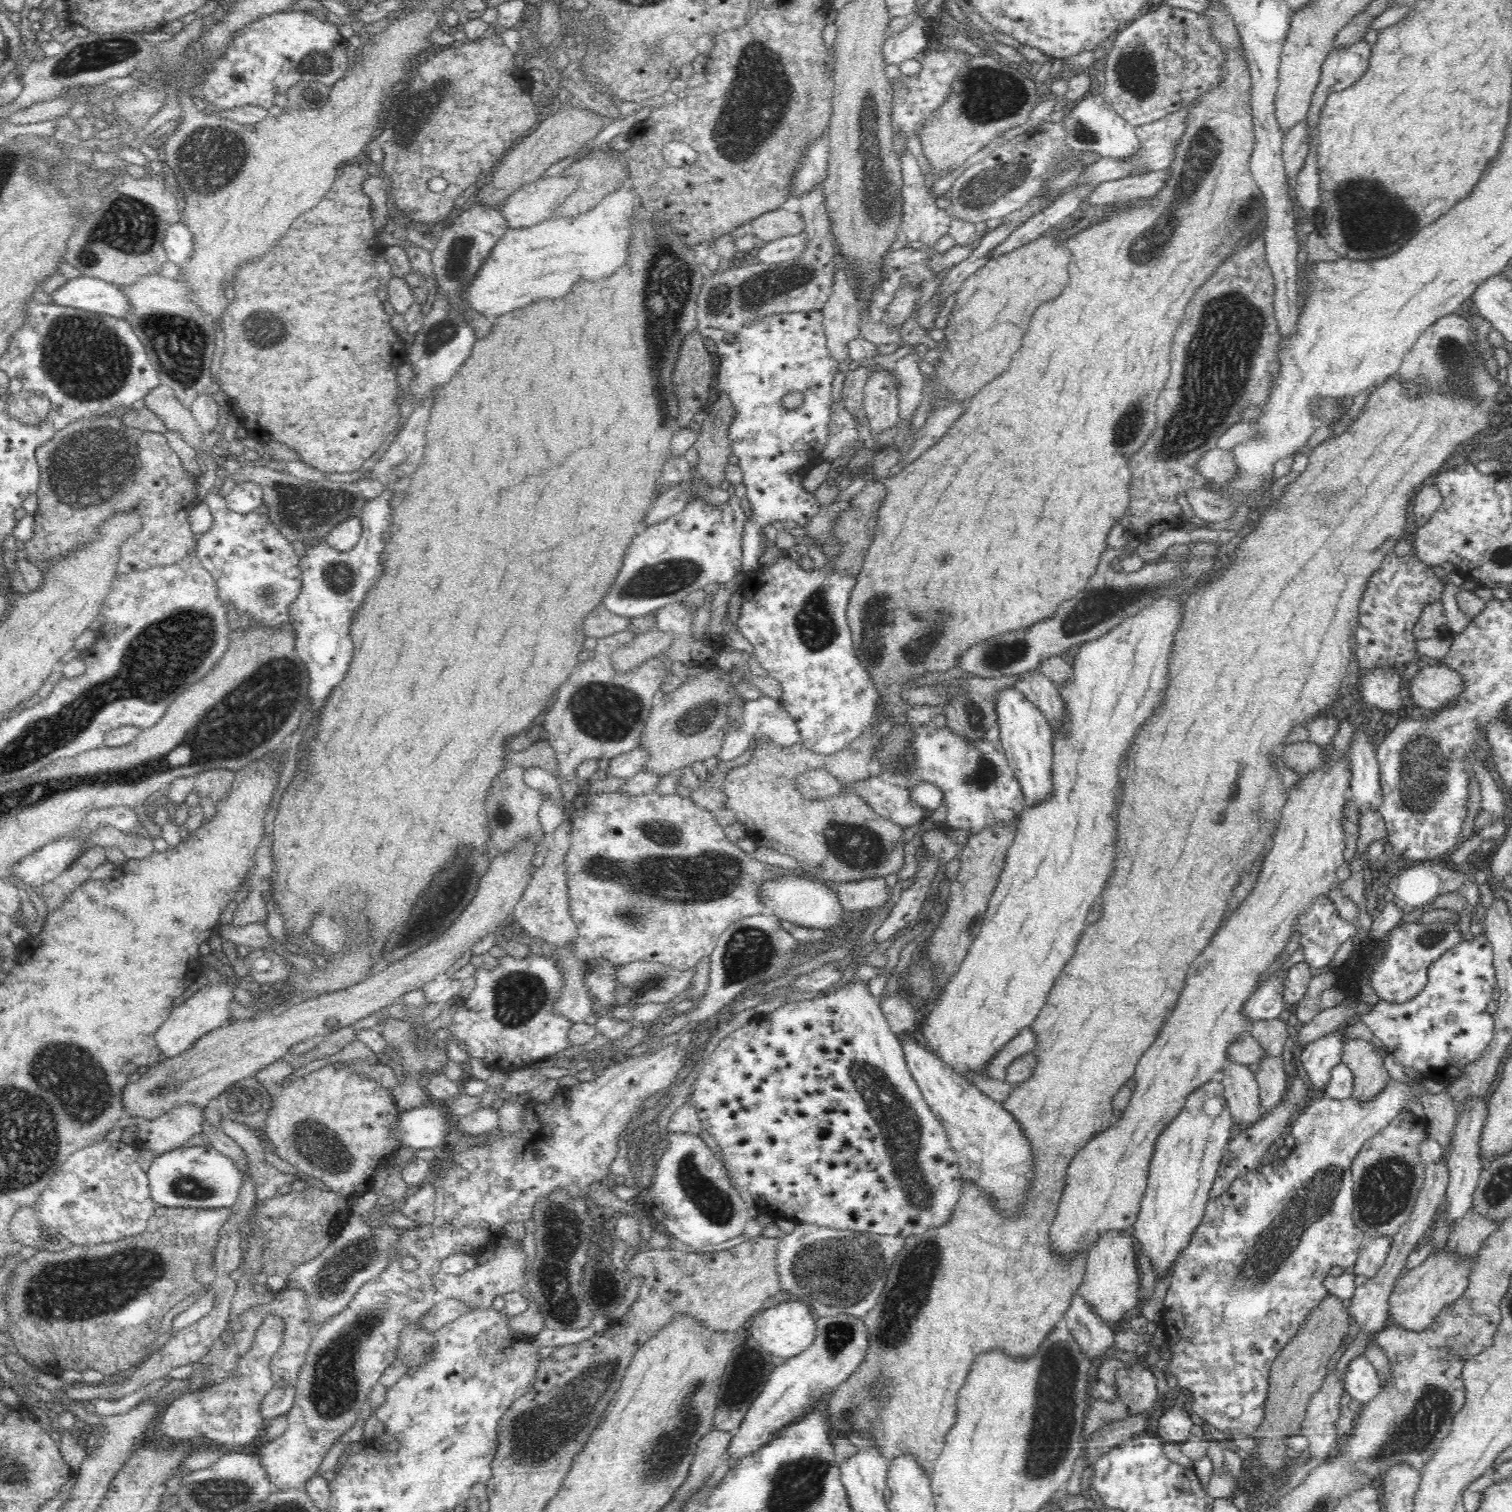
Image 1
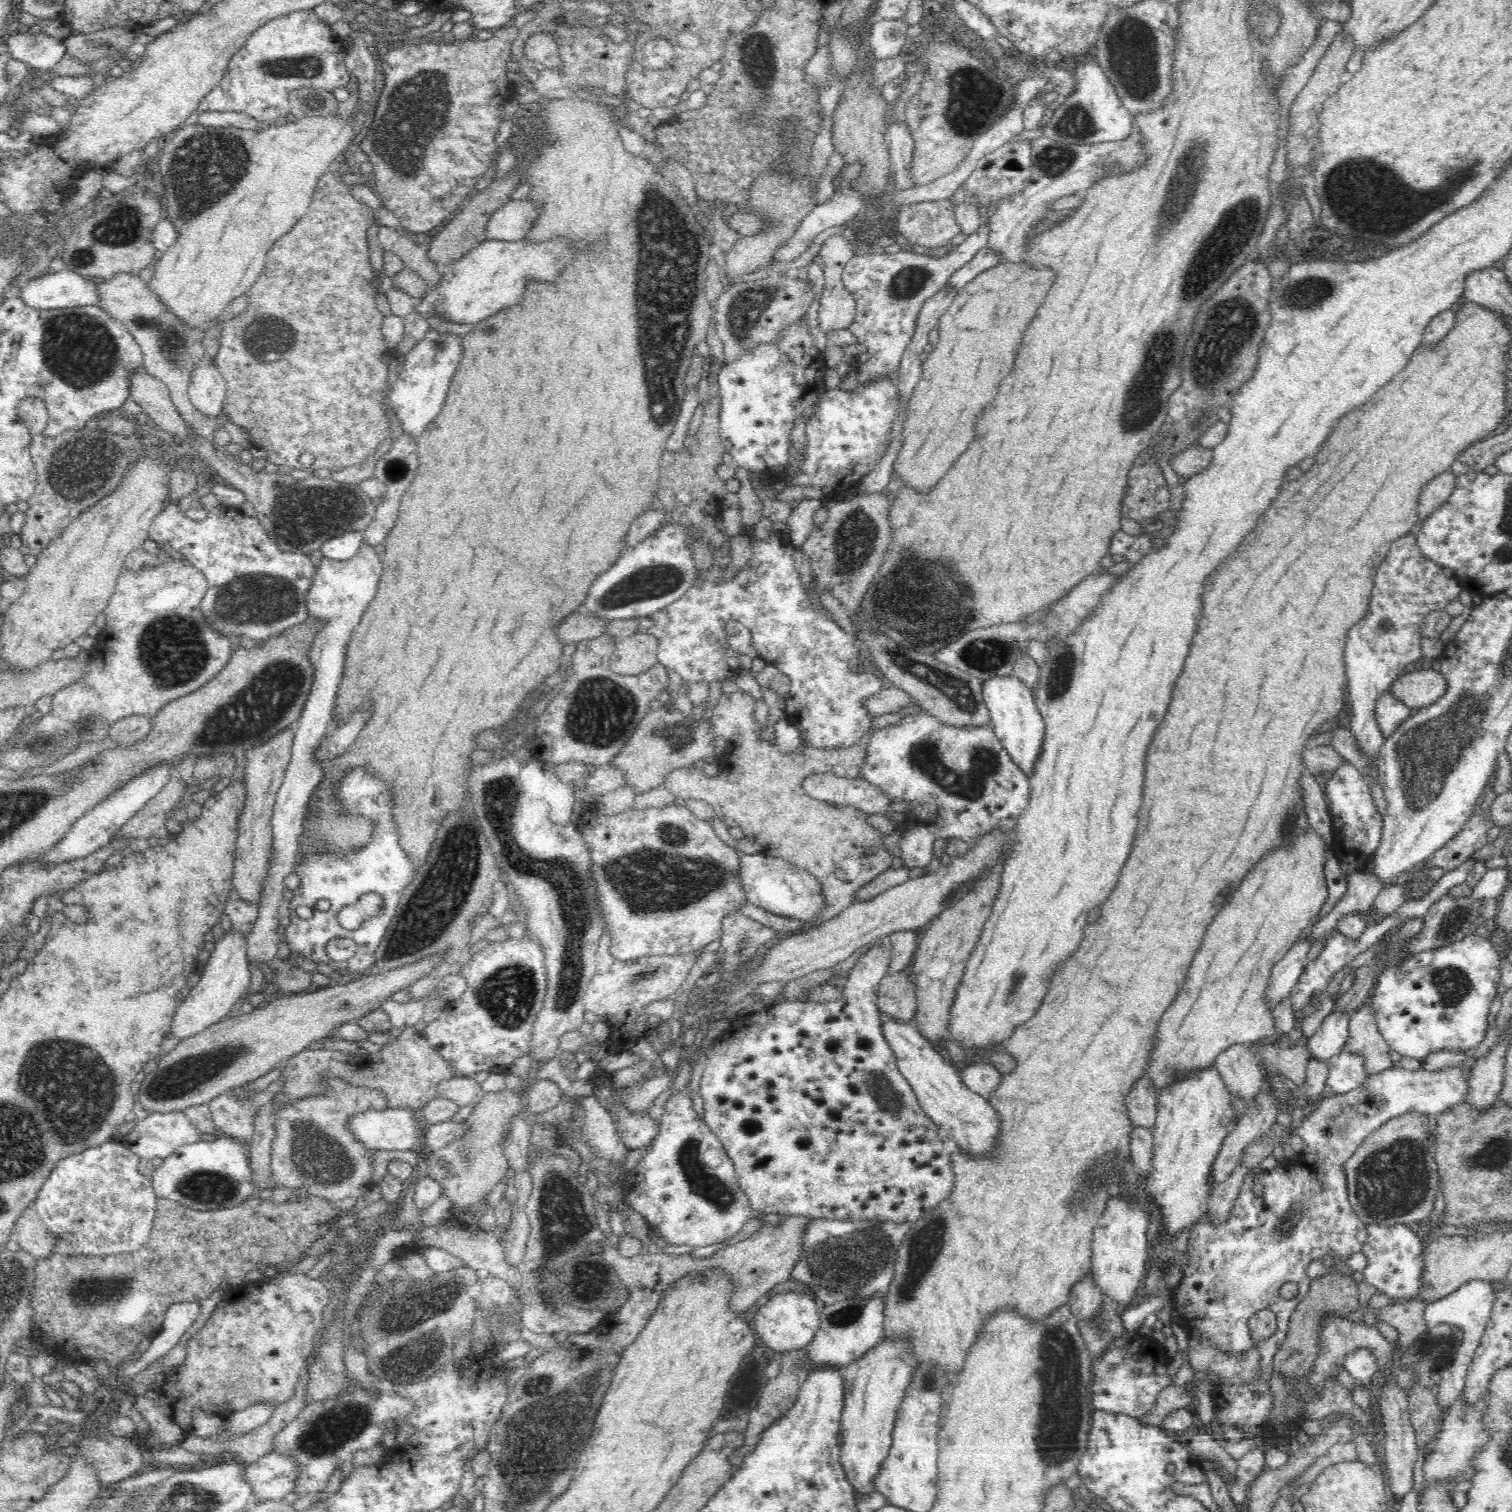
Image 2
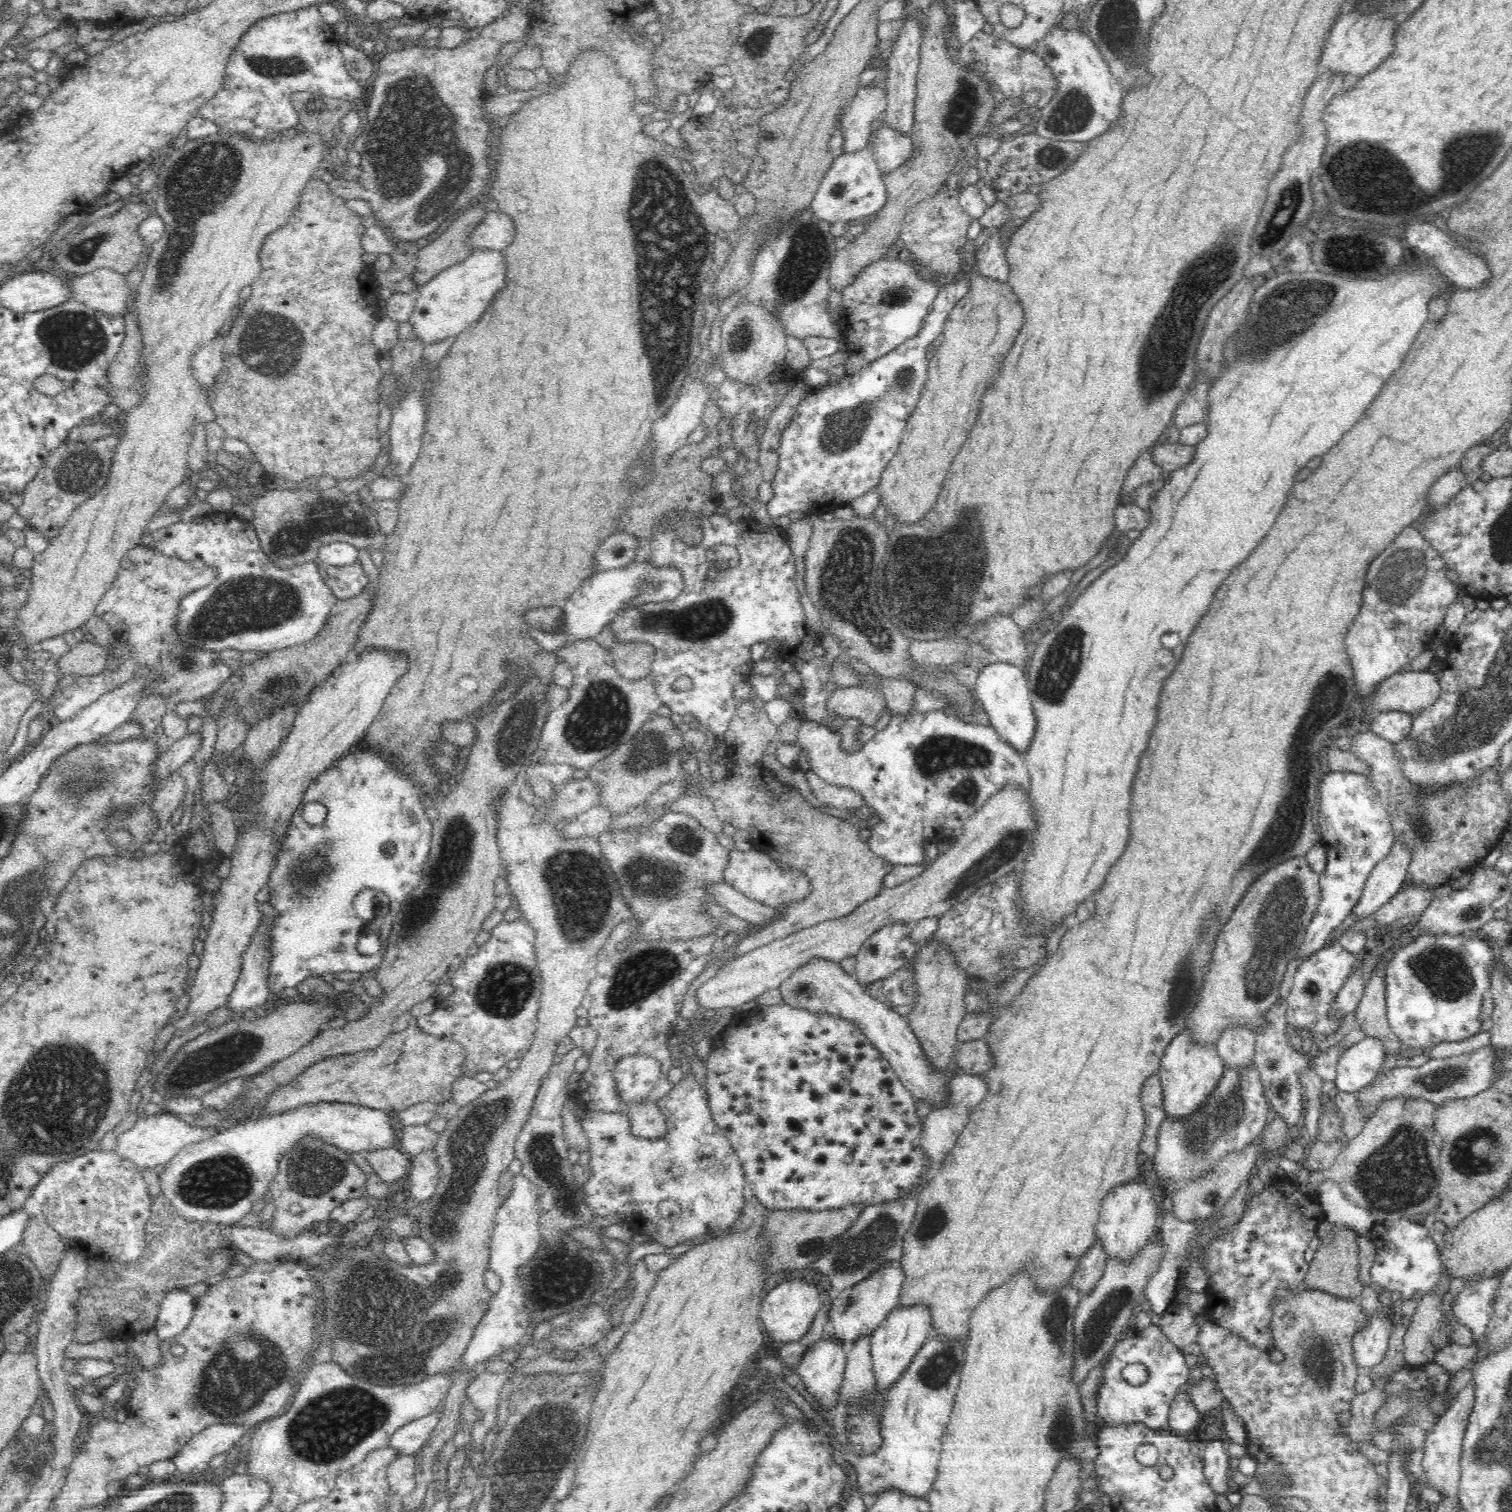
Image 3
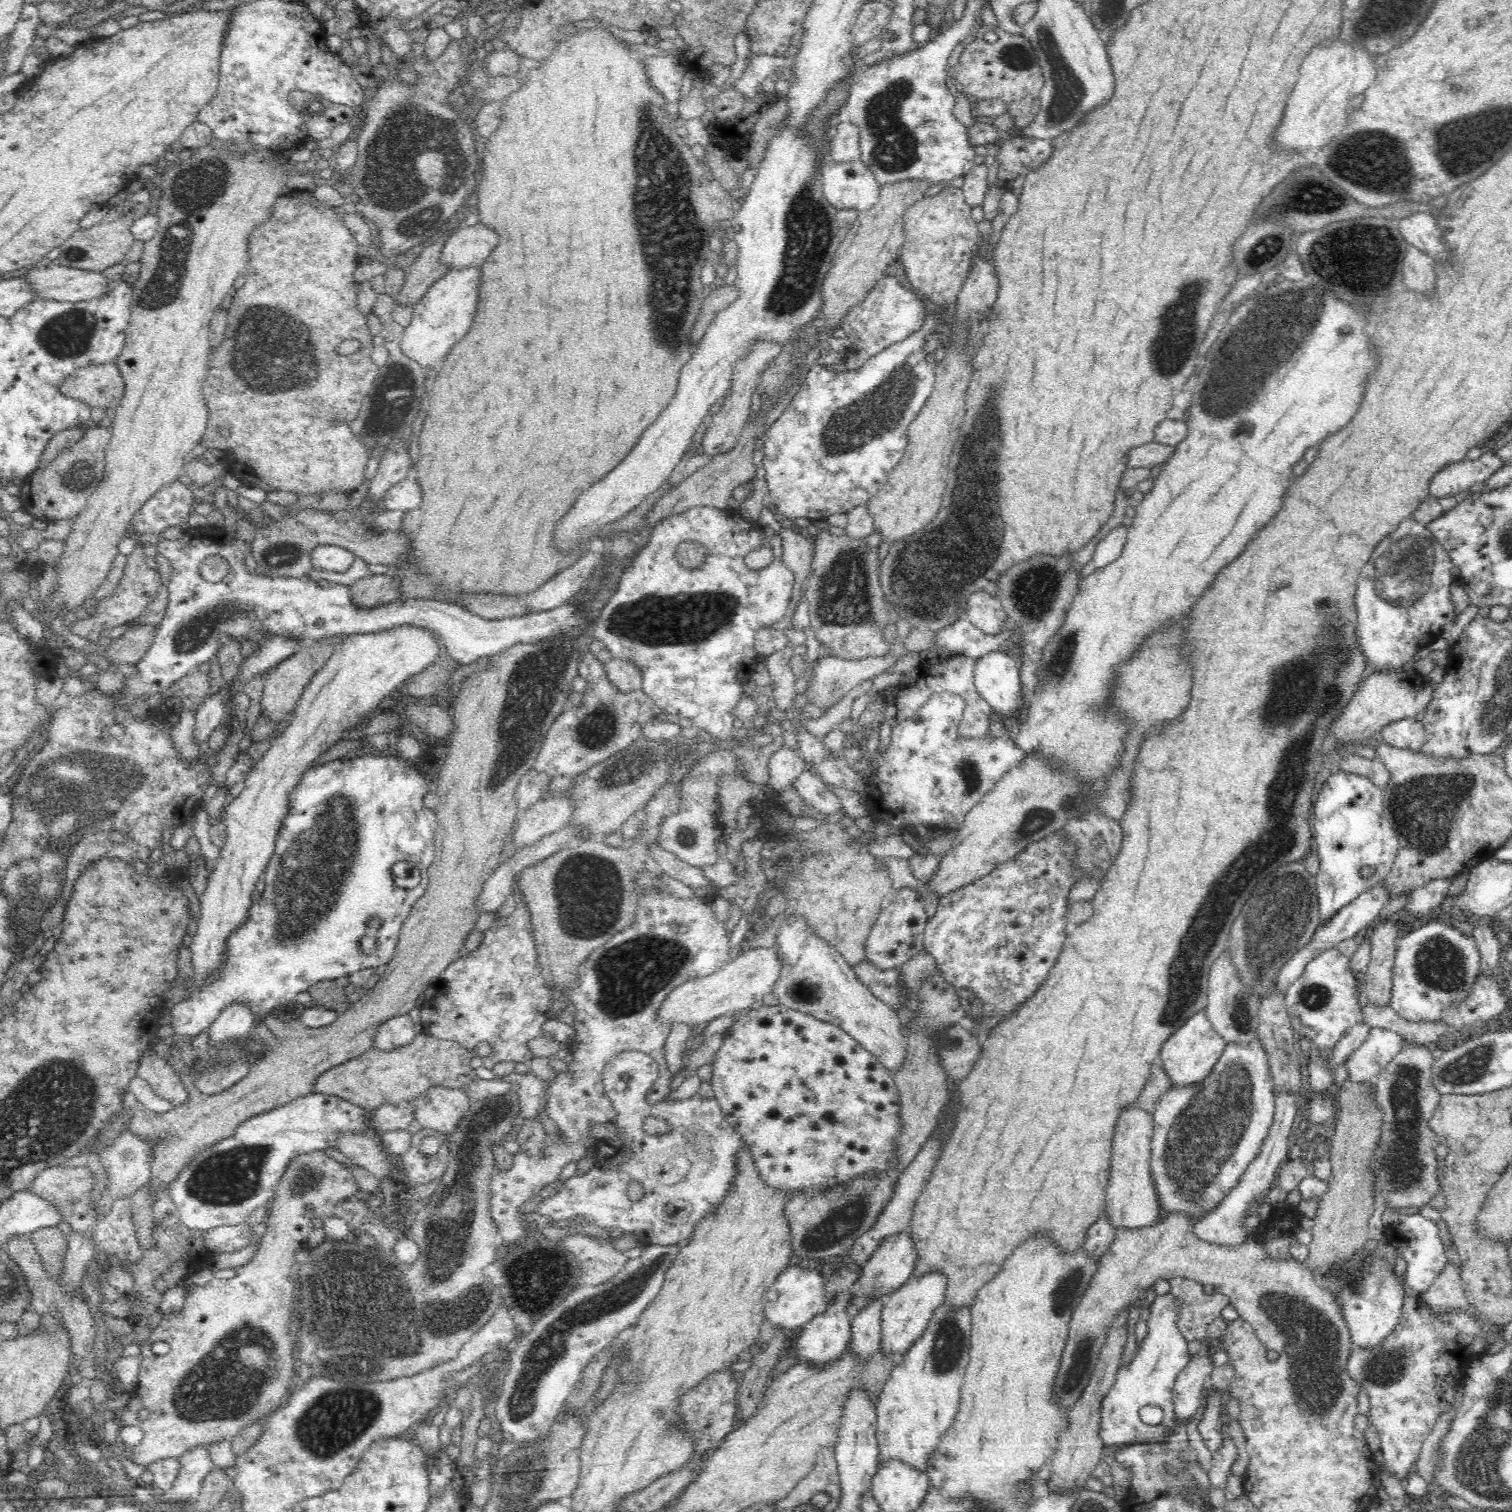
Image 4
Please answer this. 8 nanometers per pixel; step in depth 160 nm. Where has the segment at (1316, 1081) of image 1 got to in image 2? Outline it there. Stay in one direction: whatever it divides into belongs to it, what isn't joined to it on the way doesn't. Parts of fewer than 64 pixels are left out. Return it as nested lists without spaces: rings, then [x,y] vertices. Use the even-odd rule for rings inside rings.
[[[1334,1010],[1326,1016],[1318,1030],[1308,1038],[1311,1059],[1331,1062],[1345,1050],[1349,1039],[1349,1017],[1344,1011]]]

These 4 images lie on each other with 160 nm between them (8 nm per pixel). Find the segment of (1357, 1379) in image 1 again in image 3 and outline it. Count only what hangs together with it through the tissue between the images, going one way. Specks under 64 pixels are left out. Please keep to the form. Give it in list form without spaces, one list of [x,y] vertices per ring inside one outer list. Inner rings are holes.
[[[1382,1306],[1378,1314],[1368,1314],[1368,1324],[1354,1336],[1353,1356],[1359,1371],[1368,1371],[1383,1362],[1396,1322],[1393,1309]]]

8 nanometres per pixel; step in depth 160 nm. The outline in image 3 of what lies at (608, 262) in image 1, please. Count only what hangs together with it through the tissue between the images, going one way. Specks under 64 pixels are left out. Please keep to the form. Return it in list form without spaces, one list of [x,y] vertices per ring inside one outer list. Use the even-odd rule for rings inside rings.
[[[476,250],[464,262],[450,266],[418,288],[417,298],[409,323],[413,334],[424,345],[458,336],[474,324],[490,306],[494,294],[504,288],[506,260],[496,250]]]

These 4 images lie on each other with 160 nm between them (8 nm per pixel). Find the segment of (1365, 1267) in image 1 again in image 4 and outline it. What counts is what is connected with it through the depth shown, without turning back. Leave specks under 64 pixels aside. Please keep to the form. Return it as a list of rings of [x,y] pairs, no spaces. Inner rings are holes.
[[[1420,1213],[1400,1215],[1398,1220],[1387,1227],[1385,1232],[1387,1242],[1392,1244],[1395,1252],[1401,1254],[1407,1262],[1402,1281],[1408,1291],[1421,1294],[1426,1292],[1448,1262],[1444,1253],[1446,1250],[1444,1250],[1443,1240],[1440,1239],[1438,1233],[1438,1225]]]

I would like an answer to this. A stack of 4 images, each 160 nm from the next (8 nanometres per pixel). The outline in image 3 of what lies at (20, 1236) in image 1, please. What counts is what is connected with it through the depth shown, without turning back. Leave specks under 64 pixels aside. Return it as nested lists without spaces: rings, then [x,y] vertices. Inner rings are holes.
[[[44,1216],[31,1217],[22,1234],[25,1254],[46,1280],[56,1272],[66,1248],[65,1240],[54,1230]]]

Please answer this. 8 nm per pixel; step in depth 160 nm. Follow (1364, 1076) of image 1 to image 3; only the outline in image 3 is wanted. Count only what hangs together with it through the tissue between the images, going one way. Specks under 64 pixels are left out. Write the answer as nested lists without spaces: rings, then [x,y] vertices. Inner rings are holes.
[[[1387,956],[1378,960],[1370,982],[1366,986],[1364,994],[1358,1003],[1355,1011],[1356,1025],[1360,1025],[1366,1036],[1382,1040],[1384,1045],[1384,1056],[1395,1055],[1398,1050],[1403,1050],[1404,1046],[1400,1039],[1392,1032],[1388,1023],[1386,1008],[1386,966]]]

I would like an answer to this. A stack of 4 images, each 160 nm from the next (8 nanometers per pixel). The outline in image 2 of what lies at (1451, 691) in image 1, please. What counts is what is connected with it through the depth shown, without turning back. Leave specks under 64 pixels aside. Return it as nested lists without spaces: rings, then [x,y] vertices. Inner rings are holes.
[[[1434,669],[1408,670],[1391,684],[1389,692],[1408,708],[1430,706],[1446,692],[1446,677]]]

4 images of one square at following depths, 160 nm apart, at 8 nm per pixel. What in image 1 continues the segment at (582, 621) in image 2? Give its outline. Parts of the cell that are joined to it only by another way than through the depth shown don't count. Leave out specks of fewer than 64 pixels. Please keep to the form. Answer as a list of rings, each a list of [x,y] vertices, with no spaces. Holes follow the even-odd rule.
[[[603,604],[596,605],[585,618],[584,633],[587,638],[592,637],[598,640],[629,630],[630,618],[610,612]]]

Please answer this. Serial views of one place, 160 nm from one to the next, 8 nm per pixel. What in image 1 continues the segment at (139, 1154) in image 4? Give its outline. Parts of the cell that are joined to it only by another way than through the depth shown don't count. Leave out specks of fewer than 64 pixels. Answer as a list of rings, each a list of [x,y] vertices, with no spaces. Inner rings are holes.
[[[182,1104],[158,1116],[154,1121],[140,1119],[134,1146],[157,1155],[184,1146],[195,1134],[204,1130],[204,1107]]]

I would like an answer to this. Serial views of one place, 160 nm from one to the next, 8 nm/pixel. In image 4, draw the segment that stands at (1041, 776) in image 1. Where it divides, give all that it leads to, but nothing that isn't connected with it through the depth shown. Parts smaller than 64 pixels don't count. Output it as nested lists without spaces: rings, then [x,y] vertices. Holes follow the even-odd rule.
[[[992,651],[977,659],[973,674],[973,681],[976,690],[980,693],[980,696],[990,704],[991,709],[994,712],[1002,715],[1002,721],[1008,725],[1009,736],[1015,739],[1018,736],[1021,724],[1024,722],[1024,715],[1021,715],[1024,710],[1023,690],[1020,682],[1021,670],[1013,656],[1009,656],[1004,651]]]

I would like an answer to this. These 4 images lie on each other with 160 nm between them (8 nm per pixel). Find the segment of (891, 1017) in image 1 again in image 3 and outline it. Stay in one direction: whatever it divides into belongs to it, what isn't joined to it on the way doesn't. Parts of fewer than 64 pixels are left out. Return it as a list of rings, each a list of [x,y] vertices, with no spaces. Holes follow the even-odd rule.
[[[903,967],[888,978],[869,984],[865,991],[903,1017],[914,1008],[919,995],[911,967]]]

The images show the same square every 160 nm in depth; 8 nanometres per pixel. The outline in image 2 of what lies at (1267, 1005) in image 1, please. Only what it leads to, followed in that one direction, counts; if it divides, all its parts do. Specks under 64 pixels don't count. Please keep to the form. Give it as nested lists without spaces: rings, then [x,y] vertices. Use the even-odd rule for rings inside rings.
[[[1310,935],[1302,937],[1293,944],[1286,956],[1275,964],[1266,992],[1266,1003],[1270,1010],[1278,1003],[1290,1000],[1291,992],[1307,966],[1310,948]]]

